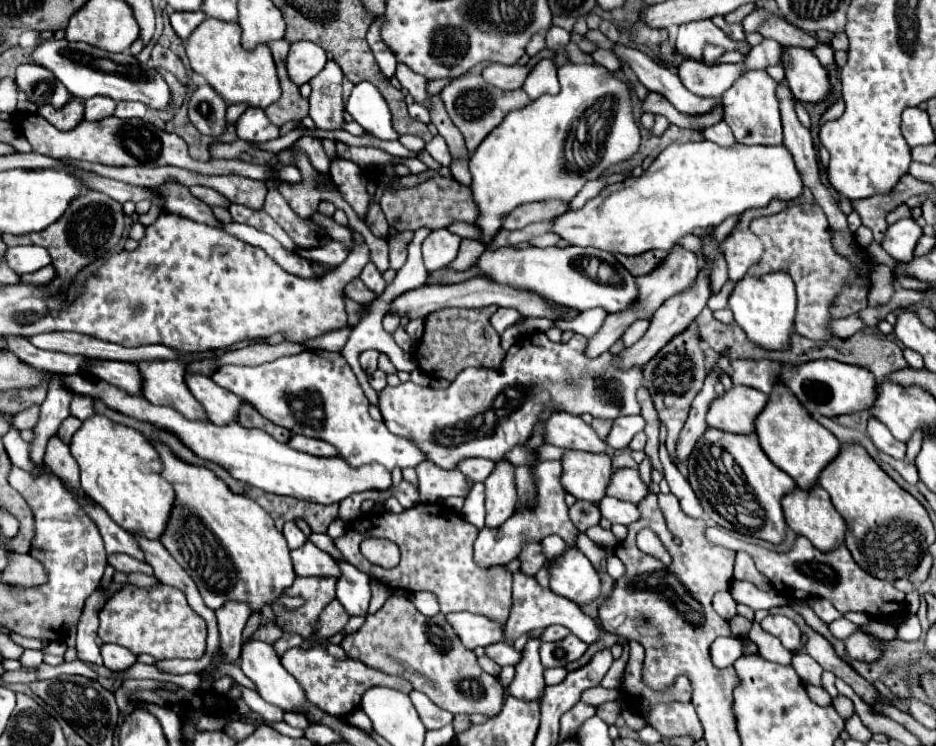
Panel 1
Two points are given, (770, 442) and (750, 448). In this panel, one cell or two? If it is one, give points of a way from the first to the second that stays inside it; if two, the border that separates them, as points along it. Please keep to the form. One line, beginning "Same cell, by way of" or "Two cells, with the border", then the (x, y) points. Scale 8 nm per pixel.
Two cells, with the border (755, 432), (760, 442), (760, 447), (768, 456), (768, 459), (776, 467), (788, 473), (797, 486)

